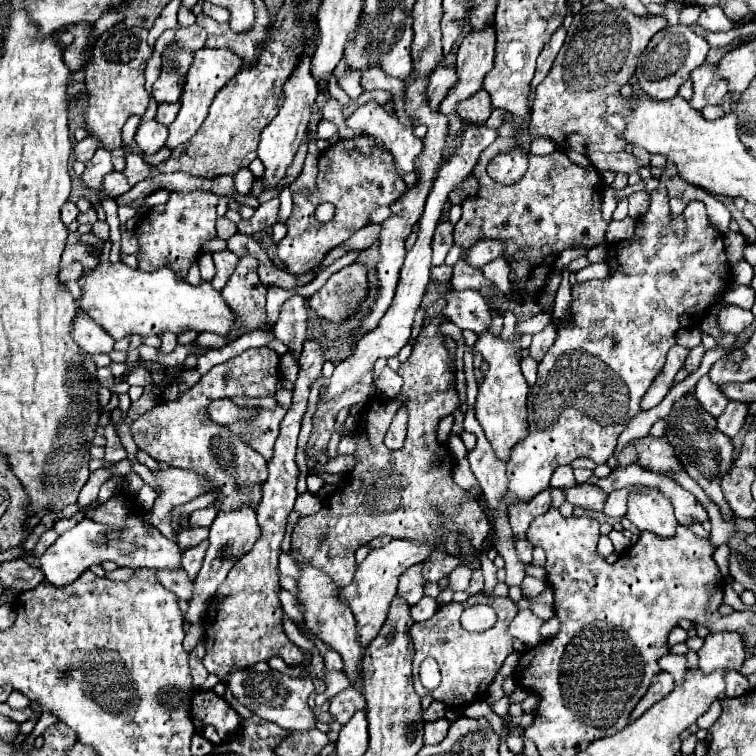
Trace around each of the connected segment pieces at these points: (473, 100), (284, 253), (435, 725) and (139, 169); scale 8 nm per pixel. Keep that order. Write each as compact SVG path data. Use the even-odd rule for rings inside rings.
M480 90L474 96L470 96L468 100L462 100L458 104L460 118L472 120L476 124L484 124L488 120L490 112L492 112L492 104L490 104L490 96L486 90Z
M356 136L350 140L338 140L328 150L324 150L318 158L318 192L310 192L304 196L296 192L292 196L294 210L292 216L284 222L288 234L282 242L278 242L278 258L286 266L292 276L300 276L312 272L320 266L322 258L342 242L346 242L356 230L368 224L370 212L378 206L390 206L396 198L400 198L407 190L404 180L398 176L392 156L378 148L368 136ZM322 202L332 202L336 206L336 214L330 222L322 224L316 220L314 210Z
M446 718L436 722L426 722L424 726L424 742L426 744L440 744L446 738L446 732L450 728L450 722Z
M128 154L126 168L124 168L124 176L126 176L128 184L136 186L138 182L146 180L148 174L150 174L150 166L144 162L144 158L140 154Z

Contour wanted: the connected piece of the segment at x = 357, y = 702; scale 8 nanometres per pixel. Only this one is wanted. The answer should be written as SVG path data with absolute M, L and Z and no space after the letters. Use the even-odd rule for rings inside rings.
M348 688L348 690L340 692L330 702L330 712L336 716L336 722L340 722L342 726L348 724L348 720L352 718L354 712L364 710L364 708L366 708L366 700L356 688Z

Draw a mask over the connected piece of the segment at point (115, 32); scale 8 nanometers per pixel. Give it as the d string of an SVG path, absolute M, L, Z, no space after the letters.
M116 24L112 26L110 30L106 30L94 44L94 50L92 50L92 58L90 62L86 64L84 72L86 72L86 129L88 131L88 138L82 140L82 142L76 142L74 144L74 156L76 160L80 162L88 162L96 148L104 147L108 150L116 150L122 146L122 140L120 140L120 132L122 132L122 126L124 122L132 116L132 114L138 114L142 116L146 112L146 106L148 106L148 92L144 90L144 68L146 68L146 62L150 58L150 48L148 48L148 42L146 42L146 36L148 36L148 30L144 28L136 28L136 26L126 26L126 24Z

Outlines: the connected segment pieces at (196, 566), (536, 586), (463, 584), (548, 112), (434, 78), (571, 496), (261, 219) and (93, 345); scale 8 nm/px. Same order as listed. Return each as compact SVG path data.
M204 540L202 544L198 544L196 548L190 548L182 554L182 568L186 570L186 574L194 580L200 572L200 566L202 566L202 560L204 560L204 554L206 554L206 548L208 548L208 540Z
M526 576L526 578L522 580L522 586L520 586L520 588L522 588L522 596L526 596L526 598L536 598L546 586L548 586L548 584L546 584L544 580Z
M458 566L458 568L450 574L450 578L448 578L450 588L452 588L452 590L466 590L466 588L468 588L468 582L470 582L470 574L472 574L472 570L470 570L468 566Z
M588 2L574 14L564 46L560 48L548 76L536 88L532 102L530 136L548 138L560 150L572 150L584 156L592 152L620 152L626 142L620 136L626 122L622 116L606 116L606 96L618 94L636 70L638 58L650 38L666 28L662 16L634 16L628 10L614 10L604 2Z
M440 66L432 76L430 76L430 84L428 84L428 100L430 100L430 108L438 110L444 96L448 96L448 92L456 86L456 66Z
M578 484L576 488L566 488L564 492L566 492L566 500L572 506L582 506L586 510L596 510L596 512L604 510L608 498L608 494L602 488L592 484Z
M274 198L270 202L264 202L250 220L240 220L238 222L238 232L242 234L256 234L264 228L270 228L278 222L278 210L280 210L280 200Z
M80 312L74 318L72 330L74 340L80 342L80 348L84 348L90 354L110 354L114 350L112 337L89 316L84 316L84 312Z

